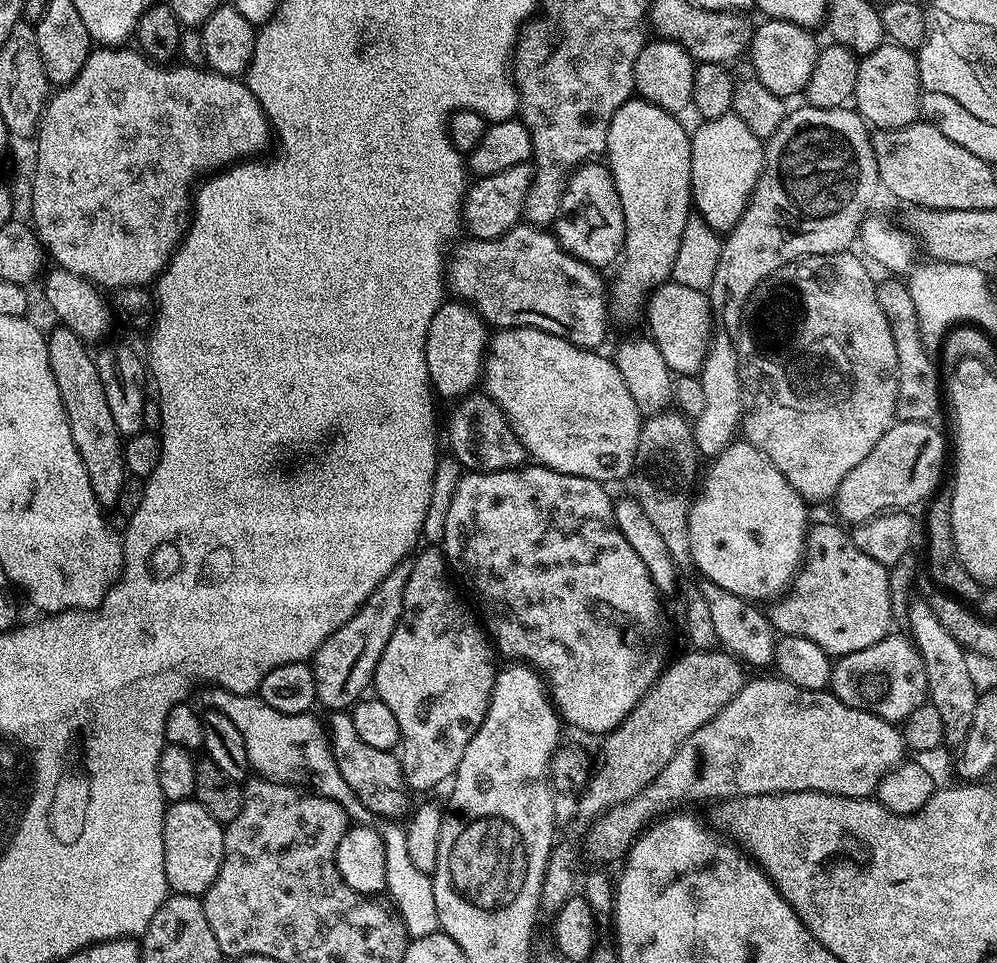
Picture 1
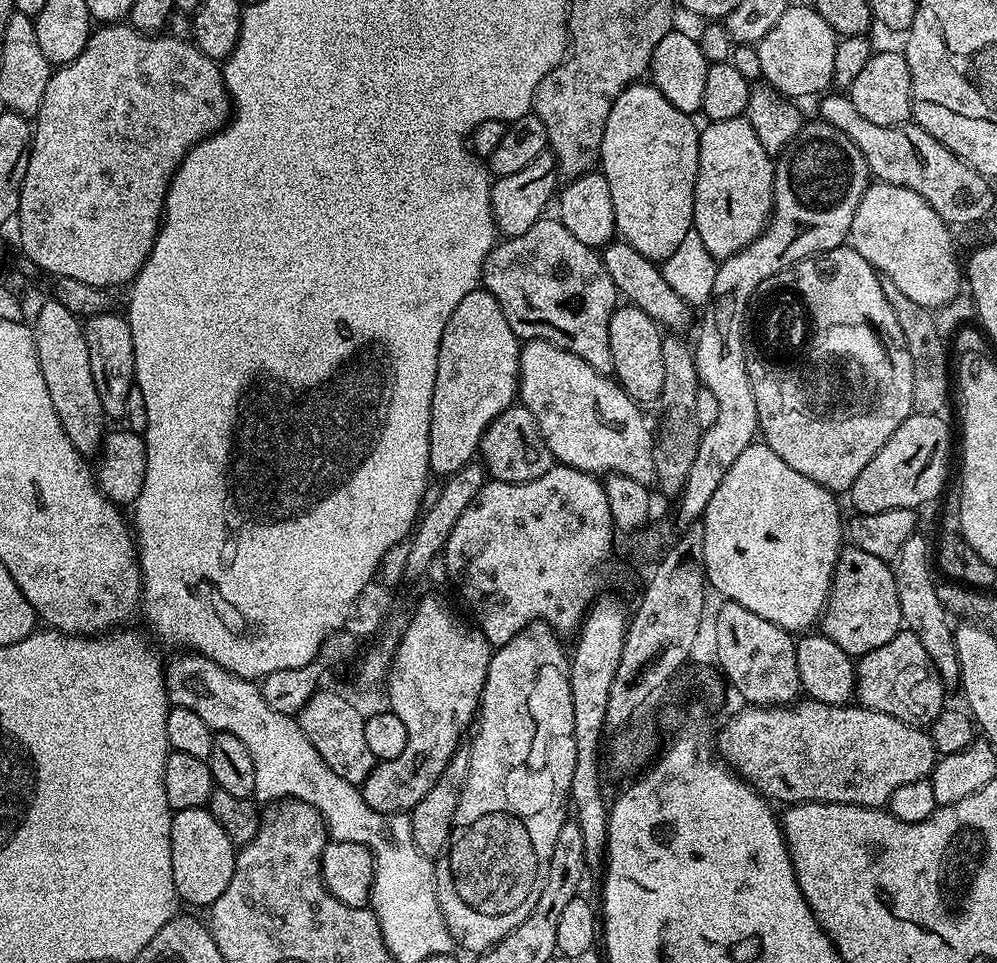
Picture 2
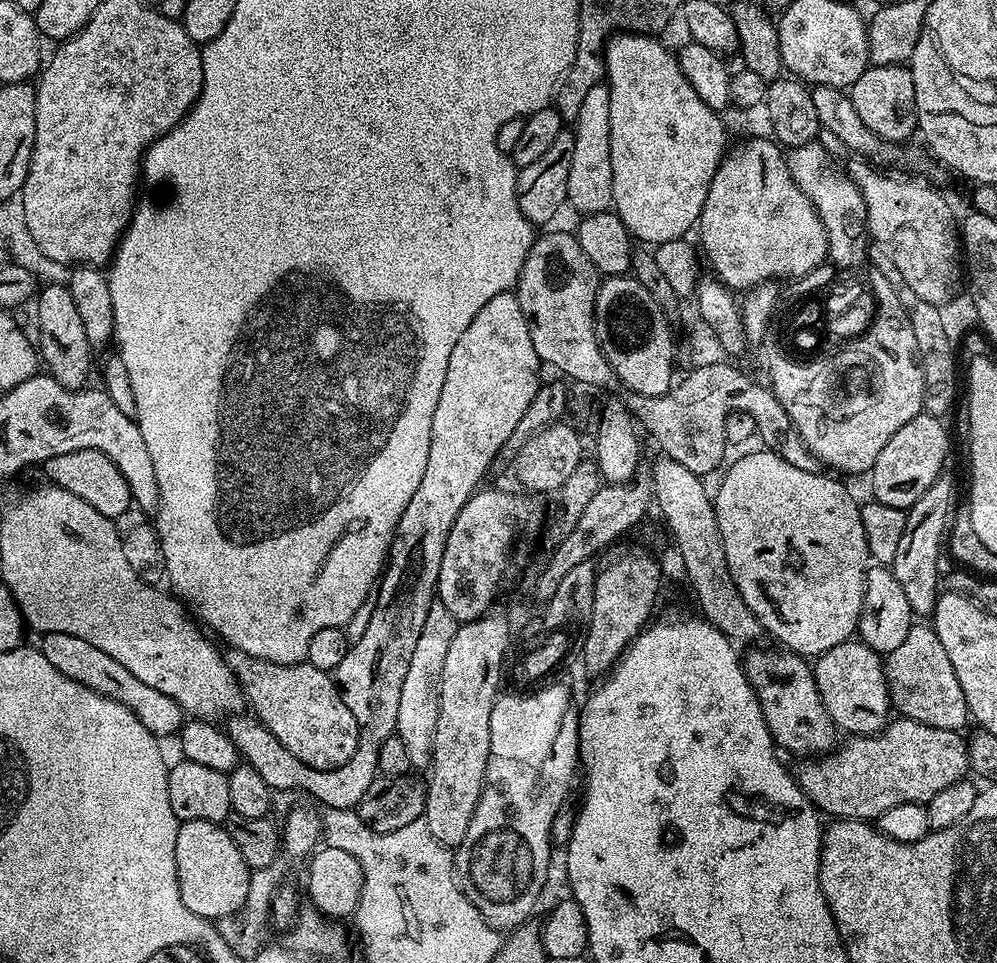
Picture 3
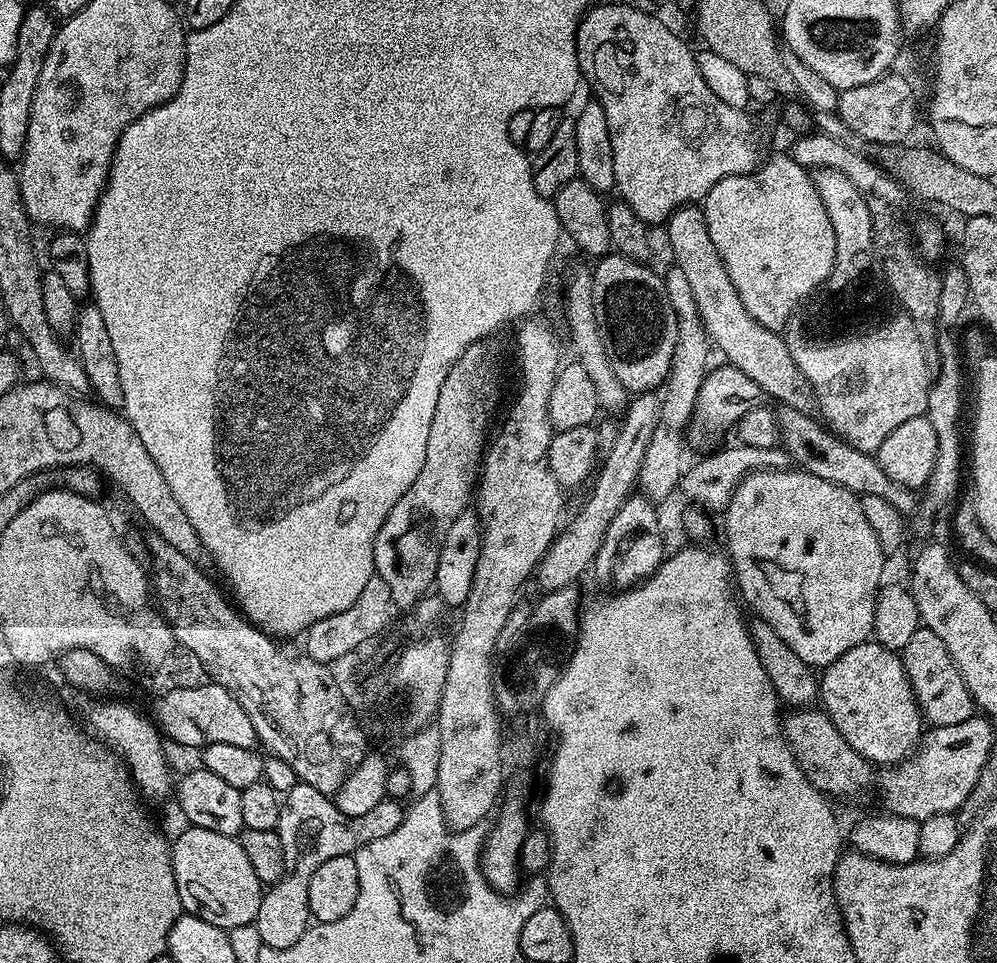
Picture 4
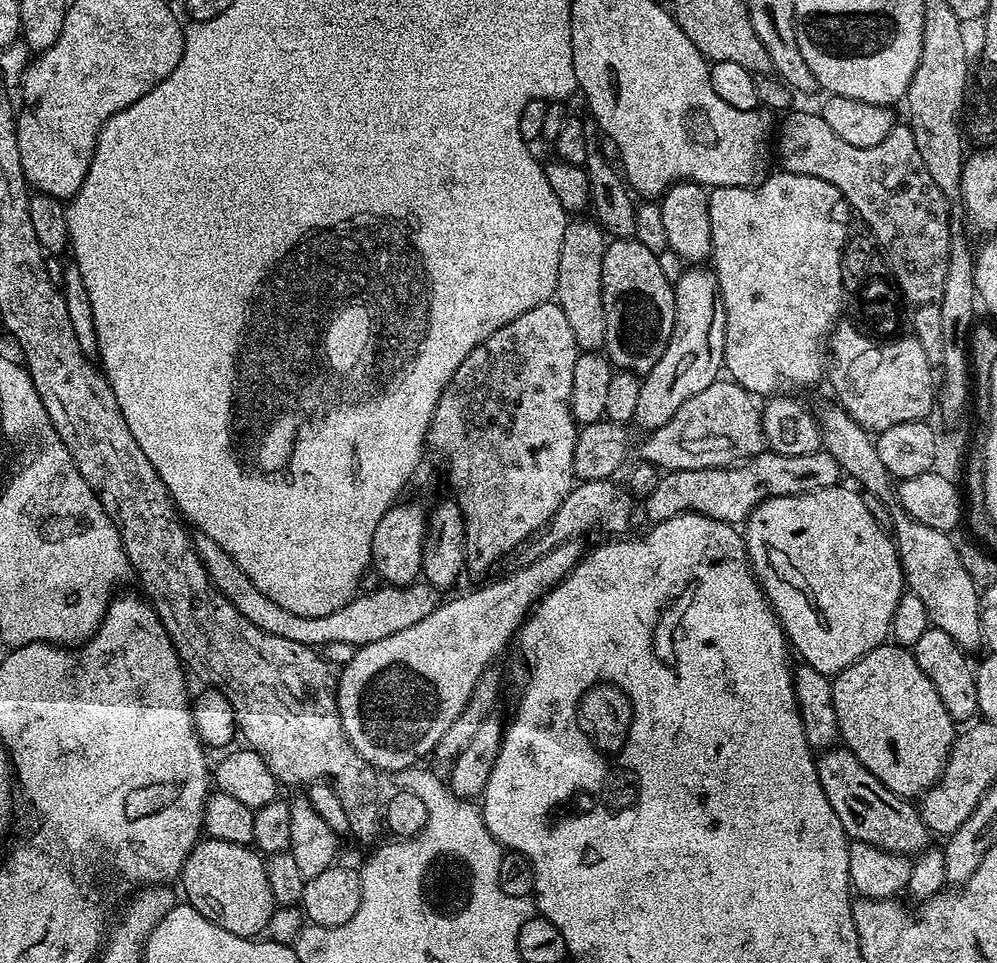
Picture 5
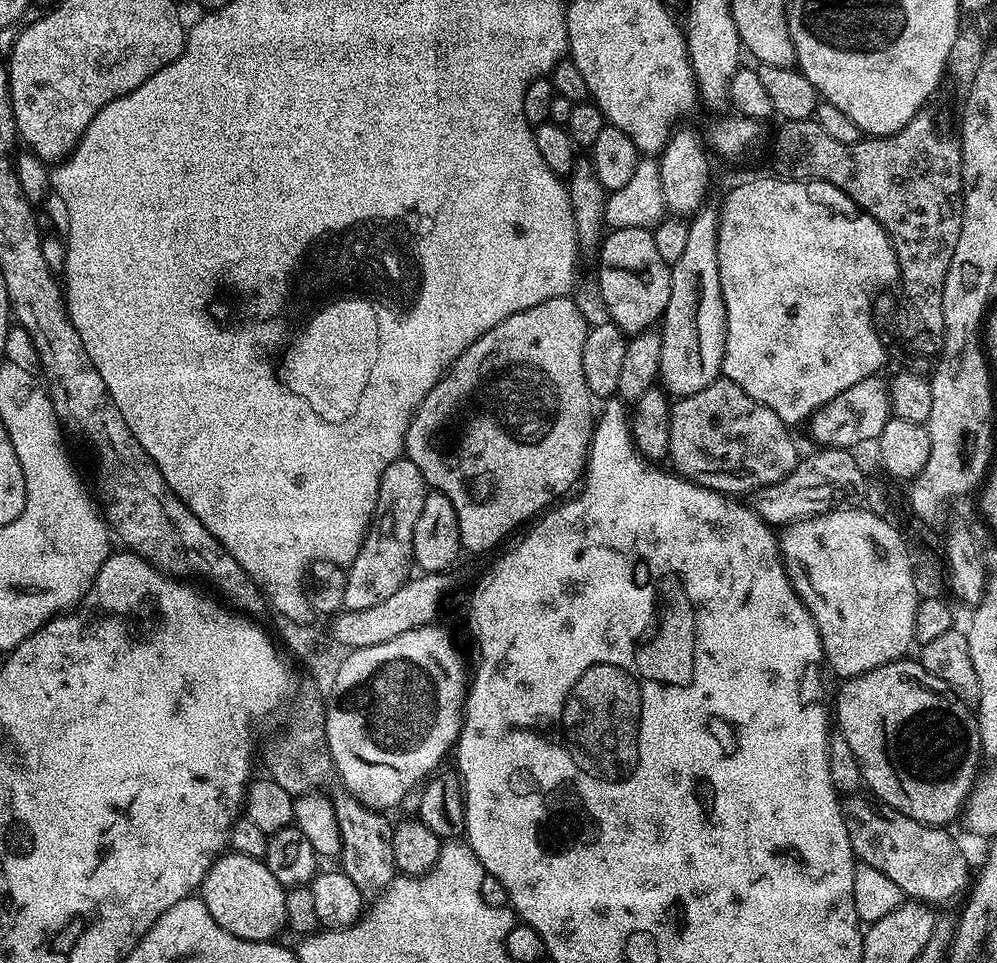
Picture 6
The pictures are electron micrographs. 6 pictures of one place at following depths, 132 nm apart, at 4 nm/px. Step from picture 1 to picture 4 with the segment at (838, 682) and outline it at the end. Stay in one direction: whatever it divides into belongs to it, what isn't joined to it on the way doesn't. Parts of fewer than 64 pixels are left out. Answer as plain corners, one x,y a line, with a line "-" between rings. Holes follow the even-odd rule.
920,627
902,649
902,659
921,717
929,725
938,728
958,726
958,722
966,722
972,717
974,705
970,690
966,690
966,682
962,682
962,674
958,674
958,666
954,666
950,650
946,650
934,630

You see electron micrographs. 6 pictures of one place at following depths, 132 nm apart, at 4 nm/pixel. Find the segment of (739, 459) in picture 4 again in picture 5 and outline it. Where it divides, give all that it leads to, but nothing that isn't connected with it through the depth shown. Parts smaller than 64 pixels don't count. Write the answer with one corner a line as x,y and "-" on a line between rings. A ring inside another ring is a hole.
765,450
751,460
726,468
665,471
657,482
657,488
646,497
646,504
648,504
649,521
652,522
693,512
711,520
740,526
756,506
769,496
817,492
820,488
837,487
841,480
842,473
838,462
829,452
821,450
787,456

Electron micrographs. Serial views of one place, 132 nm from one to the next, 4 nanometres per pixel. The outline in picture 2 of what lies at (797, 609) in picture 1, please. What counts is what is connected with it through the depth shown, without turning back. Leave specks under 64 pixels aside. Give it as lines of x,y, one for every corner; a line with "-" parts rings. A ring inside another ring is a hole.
853,546
841,547
836,572
832,575
832,592
818,621
819,631
830,642
838,642
849,656
859,658
870,650
878,650
878,646
886,646
890,638
901,632
903,622
895,574
889,561

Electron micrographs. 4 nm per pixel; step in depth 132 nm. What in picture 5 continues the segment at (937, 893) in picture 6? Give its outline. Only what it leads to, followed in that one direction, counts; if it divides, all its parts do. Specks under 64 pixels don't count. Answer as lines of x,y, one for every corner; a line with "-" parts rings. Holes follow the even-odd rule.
833,746
821,751
816,760
816,773
830,806
834,806
834,814
838,814
838,822
842,822
844,833
852,840
901,854
919,854
929,847
930,833
919,811
913,805
911,808
905,797
896,796
882,786
849,748

